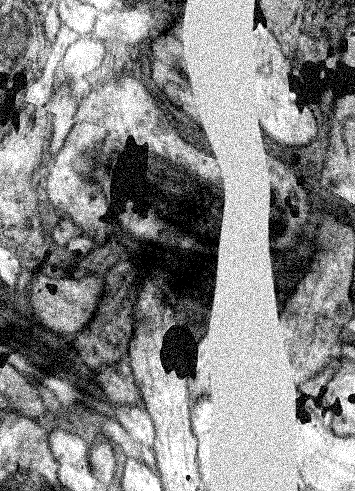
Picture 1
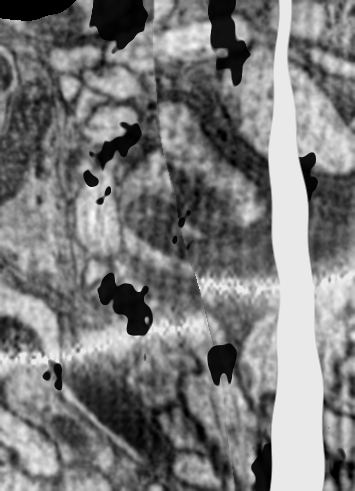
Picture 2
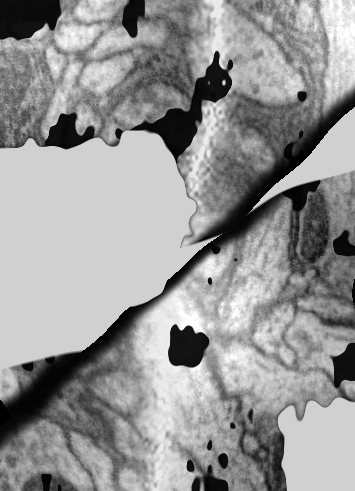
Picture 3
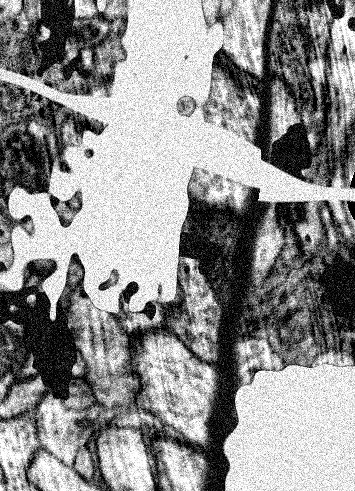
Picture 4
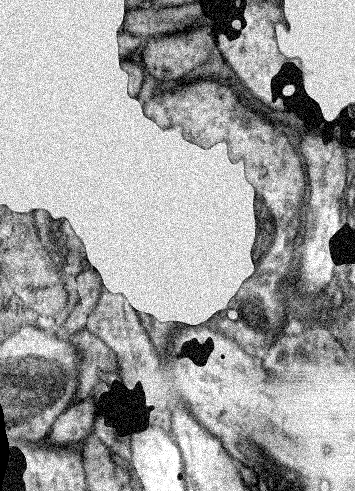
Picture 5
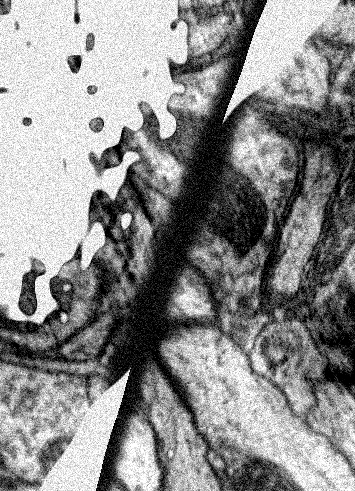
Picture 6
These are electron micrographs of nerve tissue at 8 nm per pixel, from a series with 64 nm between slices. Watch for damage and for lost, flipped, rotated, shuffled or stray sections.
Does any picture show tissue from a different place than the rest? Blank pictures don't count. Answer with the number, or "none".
none

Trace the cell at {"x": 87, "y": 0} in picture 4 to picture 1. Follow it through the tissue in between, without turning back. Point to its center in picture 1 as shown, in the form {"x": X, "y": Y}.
{"x": 82, "y": 19}

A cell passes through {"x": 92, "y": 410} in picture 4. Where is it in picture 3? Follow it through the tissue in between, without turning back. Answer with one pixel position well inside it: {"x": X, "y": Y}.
{"x": 97, "y": 462}

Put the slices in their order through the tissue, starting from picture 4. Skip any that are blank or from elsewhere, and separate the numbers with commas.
4, 5, 6, 3, 1, 2

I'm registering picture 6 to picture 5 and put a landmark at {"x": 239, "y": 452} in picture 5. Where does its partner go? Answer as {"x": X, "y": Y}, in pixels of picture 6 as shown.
{"x": 205, "y": 430}

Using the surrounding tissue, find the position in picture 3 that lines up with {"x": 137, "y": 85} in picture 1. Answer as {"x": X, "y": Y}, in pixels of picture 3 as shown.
{"x": 172, "y": 94}

